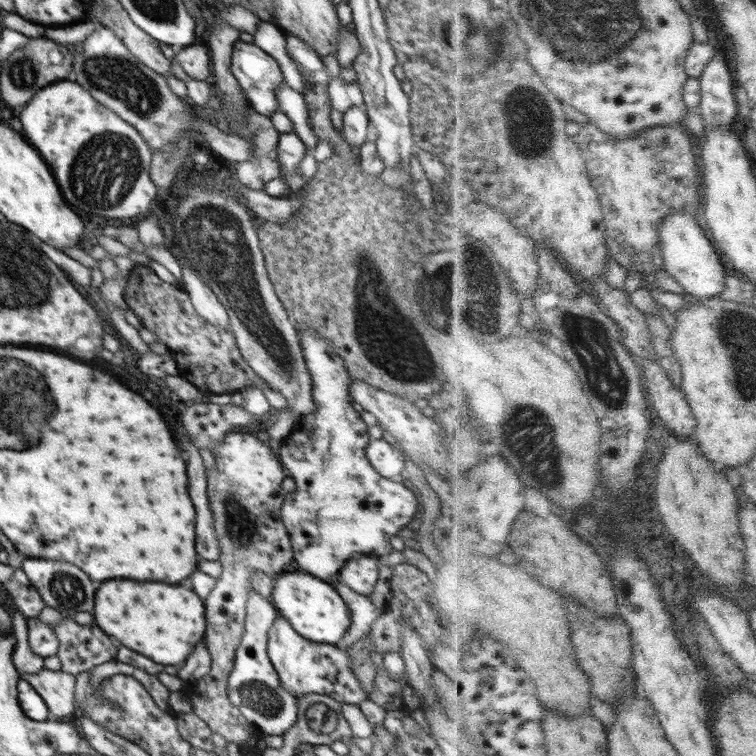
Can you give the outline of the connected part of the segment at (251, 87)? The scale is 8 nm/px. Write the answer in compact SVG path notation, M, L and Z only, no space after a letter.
M238 40L235 42L234 51L232 51L230 72L236 78L241 91L249 100L254 111L270 119L279 110L279 100L274 91L284 83L284 76L278 62L272 56L268 56L264 50L260 50L254 43Z

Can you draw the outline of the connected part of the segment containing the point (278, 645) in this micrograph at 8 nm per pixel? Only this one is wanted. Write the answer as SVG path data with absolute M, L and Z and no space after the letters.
M280 615L268 631L267 653L278 680L288 692L300 698L305 694L325 694L341 703L358 705L368 694L356 679L348 653L338 645L315 643L305 639Z

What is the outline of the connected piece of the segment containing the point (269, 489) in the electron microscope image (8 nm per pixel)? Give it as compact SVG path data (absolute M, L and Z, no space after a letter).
M230 432L221 444L212 450L216 466L210 468L208 474L208 498L213 512L214 530L220 546L222 573L213 590L206 598L208 610L208 630L206 630L206 648L211 654L211 670L200 682L188 684L180 690L190 703L190 710L199 716L211 728L212 732L220 734L226 742L236 742L238 746L247 743L250 737L258 740L263 737L262 732L252 723L249 723L239 708L228 696L228 677L232 673L237 648L240 646L245 633L245 618L247 602L250 596L251 580L255 572L262 572L275 577L282 573L284 568L294 564L294 556L288 532L281 519L281 508L285 501L285 493L281 489L282 480L286 478L285 470L276 454L275 444L262 442L258 437L247 433Z

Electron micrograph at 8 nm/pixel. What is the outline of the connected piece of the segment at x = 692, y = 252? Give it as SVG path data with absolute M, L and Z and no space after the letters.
M683 210L669 216L661 227L661 237L667 270L680 281L688 293L701 299L729 293L728 268L724 266L722 256L714 248L714 242L706 236L704 228L696 221L695 215Z

